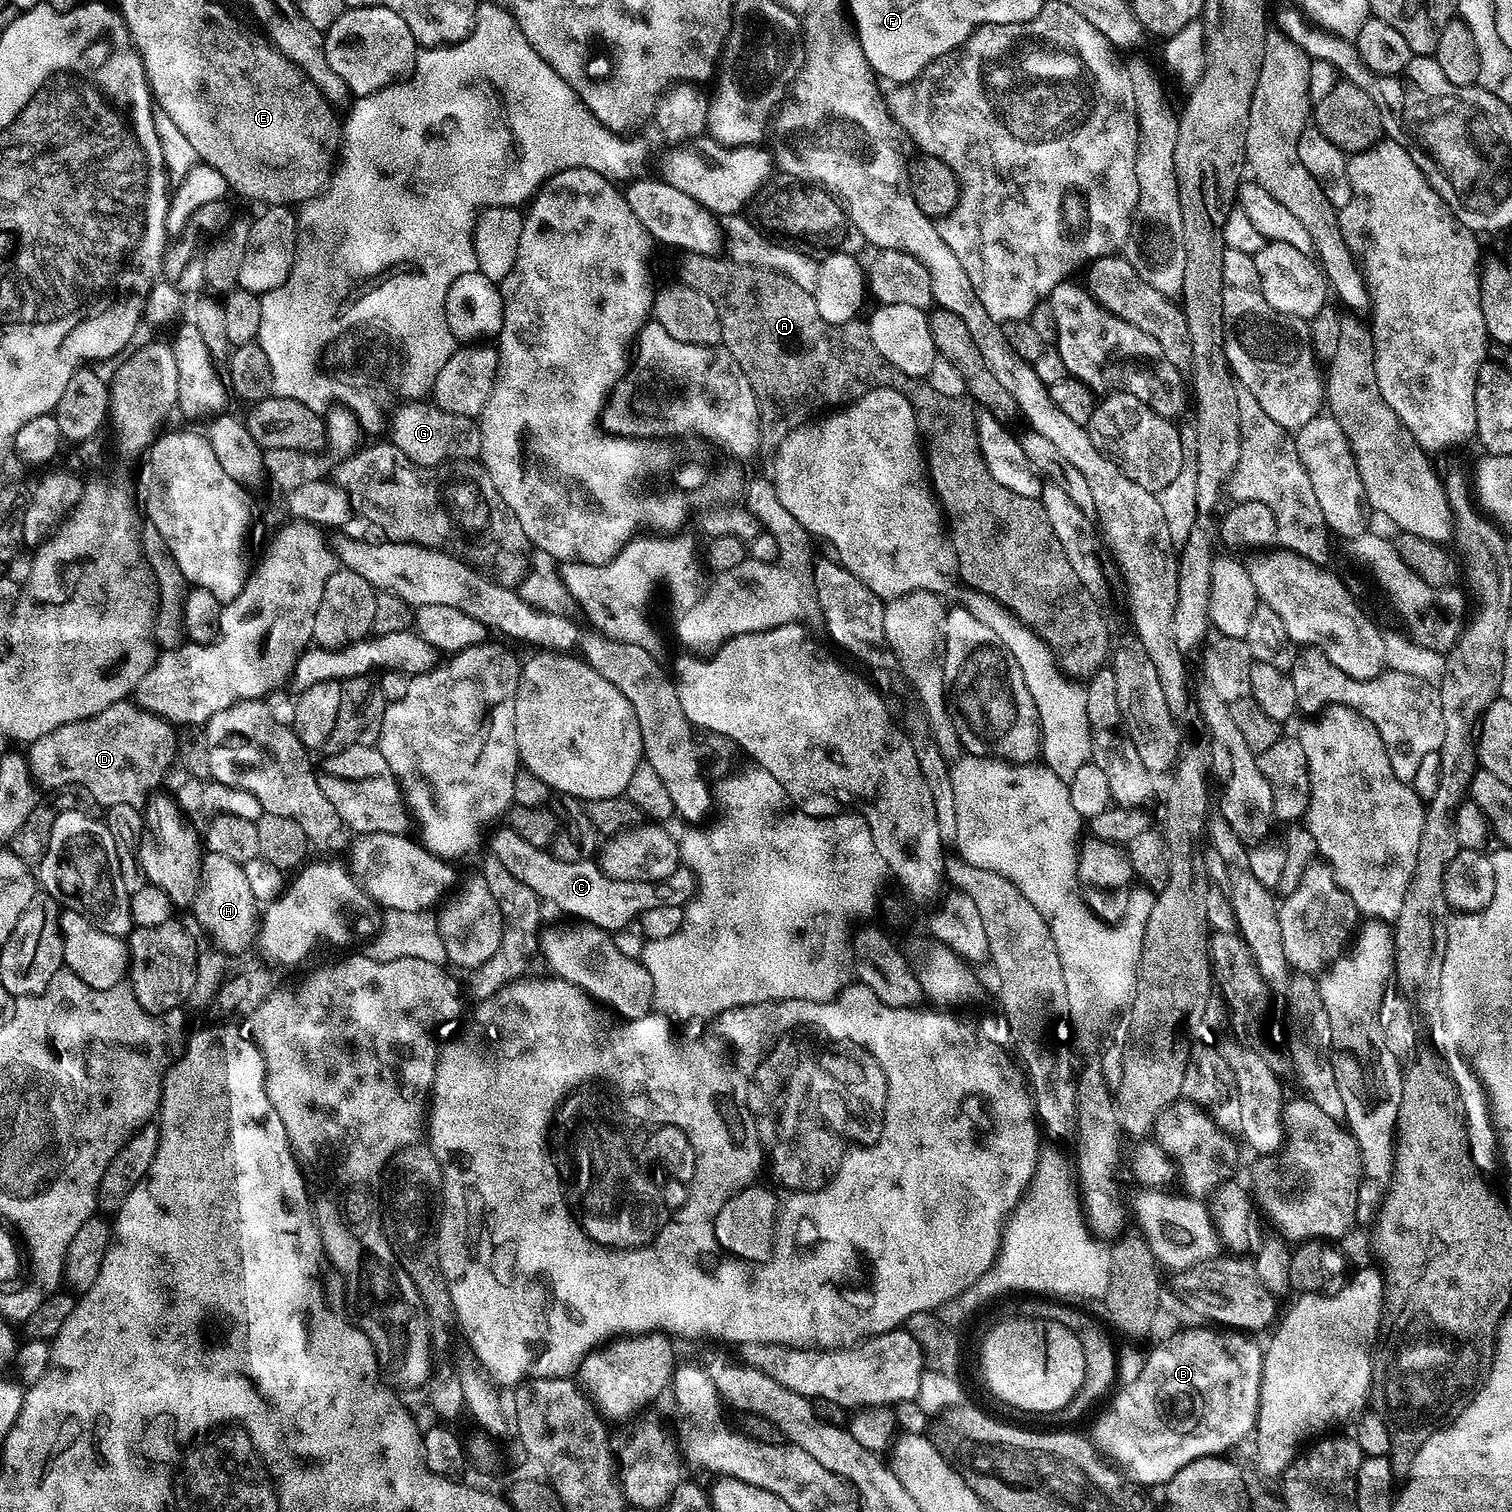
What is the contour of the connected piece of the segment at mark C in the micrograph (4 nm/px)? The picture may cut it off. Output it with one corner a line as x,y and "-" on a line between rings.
501,826
492,836
491,855
522,886
530,886
541,901
553,904
564,912
573,912
581,916
581,921
598,927
604,932
615,934
623,928
635,925
646,910
655,910
658,906
678,906
684,908
696,894
698,887
696,875
683,866
674,870
670,878
656,882
630,882
615,880
604,873
595,859
582,862
562,862
562,858
552,855
547,848
530,846
526,838
518,838
513,828

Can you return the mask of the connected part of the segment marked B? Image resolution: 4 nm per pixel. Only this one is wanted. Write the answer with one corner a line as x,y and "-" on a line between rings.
1199,1326
1159,1341
1140,1373
1111,1397
1112,1405
1096,1420
1090,1439
1109,1461
1118,1465
1134,1484
1167,1485
1190,1462
1207,1456
1224,1456
1256,1430
1264,1353
1251,1335
1242,1331

